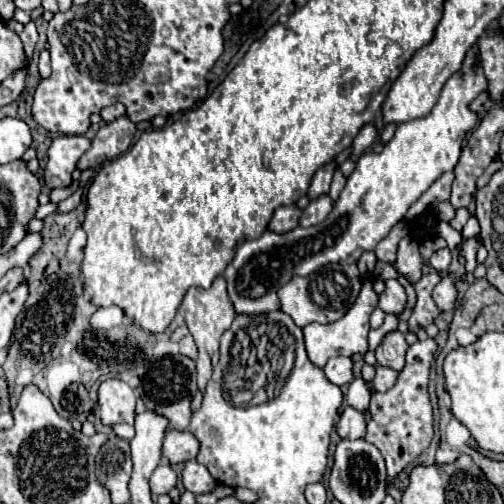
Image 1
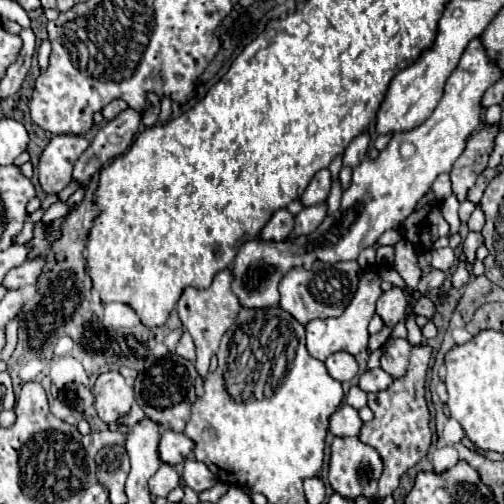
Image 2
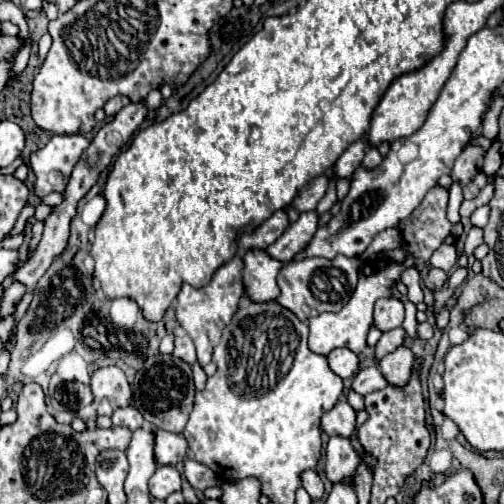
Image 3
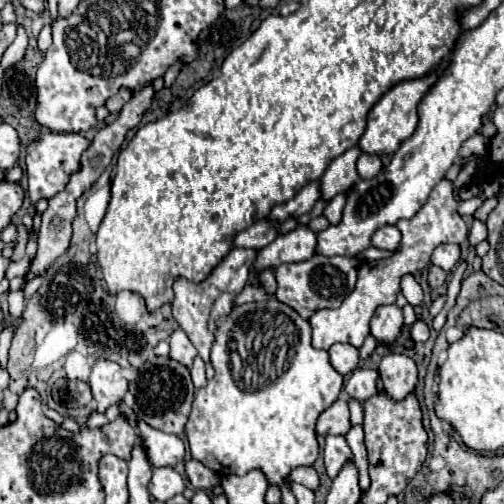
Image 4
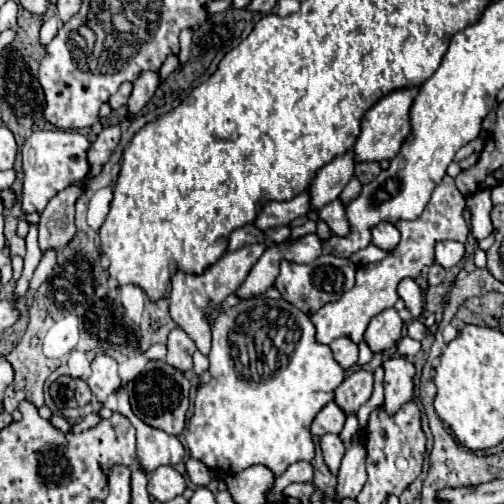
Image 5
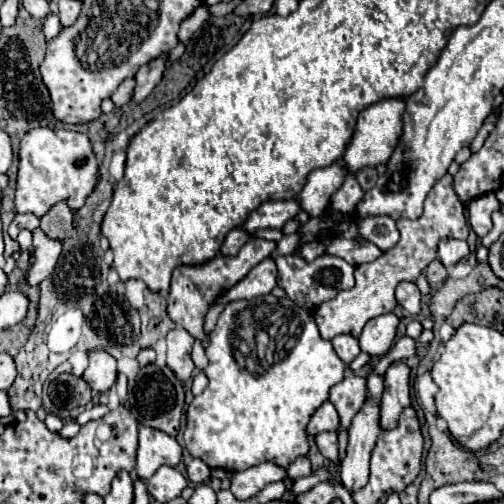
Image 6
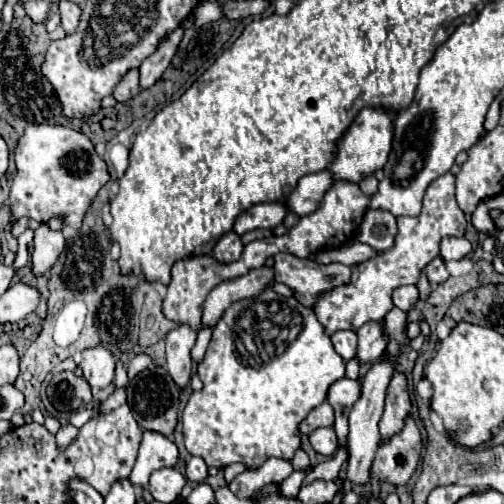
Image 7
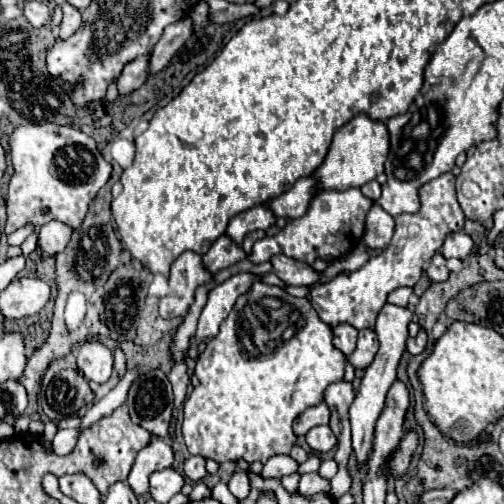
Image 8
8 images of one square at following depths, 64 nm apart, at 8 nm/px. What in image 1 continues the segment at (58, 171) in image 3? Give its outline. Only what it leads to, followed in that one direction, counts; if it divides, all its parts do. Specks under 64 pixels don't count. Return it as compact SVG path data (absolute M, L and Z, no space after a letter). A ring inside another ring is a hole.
M58 136L48 148L44 182L48 188L64 188L72 182L72 172L80 156L90 148L86 136Z

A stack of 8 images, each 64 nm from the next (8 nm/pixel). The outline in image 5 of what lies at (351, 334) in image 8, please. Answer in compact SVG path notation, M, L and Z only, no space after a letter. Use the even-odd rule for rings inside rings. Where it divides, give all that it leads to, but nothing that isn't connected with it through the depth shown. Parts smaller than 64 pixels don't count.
M338 338L330 344L334 360L342 366L342 370L350 370L358 362L358 346L348 338Z

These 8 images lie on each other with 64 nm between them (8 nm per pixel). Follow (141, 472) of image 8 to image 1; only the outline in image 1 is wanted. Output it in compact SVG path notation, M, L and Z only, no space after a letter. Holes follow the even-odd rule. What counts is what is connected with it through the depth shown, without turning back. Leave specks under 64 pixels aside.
M168 430L162 446L164 456L168 458L170 464L182 464L188 460L194 460L200 452L200 442L192 432L188 430Z

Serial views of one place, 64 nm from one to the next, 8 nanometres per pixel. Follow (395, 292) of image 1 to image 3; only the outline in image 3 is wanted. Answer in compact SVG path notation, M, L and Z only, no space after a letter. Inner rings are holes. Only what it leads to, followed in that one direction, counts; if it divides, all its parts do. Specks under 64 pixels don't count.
M388 296L388 298L376 302L374 324L382 332L398 328L398 326L402 326L402 322L404 322L404 304L402 304L402 300L398 300L396 296Z

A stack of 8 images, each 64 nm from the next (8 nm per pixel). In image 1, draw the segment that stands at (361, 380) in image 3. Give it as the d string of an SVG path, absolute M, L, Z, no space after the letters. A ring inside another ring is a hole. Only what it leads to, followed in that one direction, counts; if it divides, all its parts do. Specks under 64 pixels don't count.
M378 366L378 368L376 368L374 382L370 382L368 388L372 388L372 384L374 384L374 388L376 388L378 392L386 392L388 388L392 388L392 384L396 384L396 376L398 376L396 370L392 370L392 368L384 368L384 366Z

